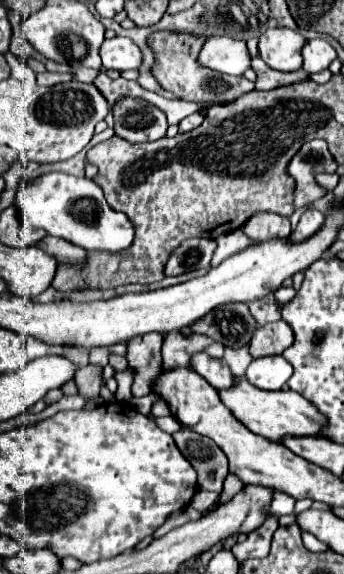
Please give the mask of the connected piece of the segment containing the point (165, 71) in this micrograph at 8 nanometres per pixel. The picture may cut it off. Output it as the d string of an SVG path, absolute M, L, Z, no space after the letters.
M156 31L148 35L148 47L154 53L154 65L152 75L158 79L158 83L172 91L176 97L186 101L222 101L230 103L236 101L240 95L254 89L254 83L246 77L232 77L224 73L216 73L212 69L204 69L202 65L196 65L196 57L200 53L200 47L204 45L204 37L188 37L188 33L168 33L168 31Z

